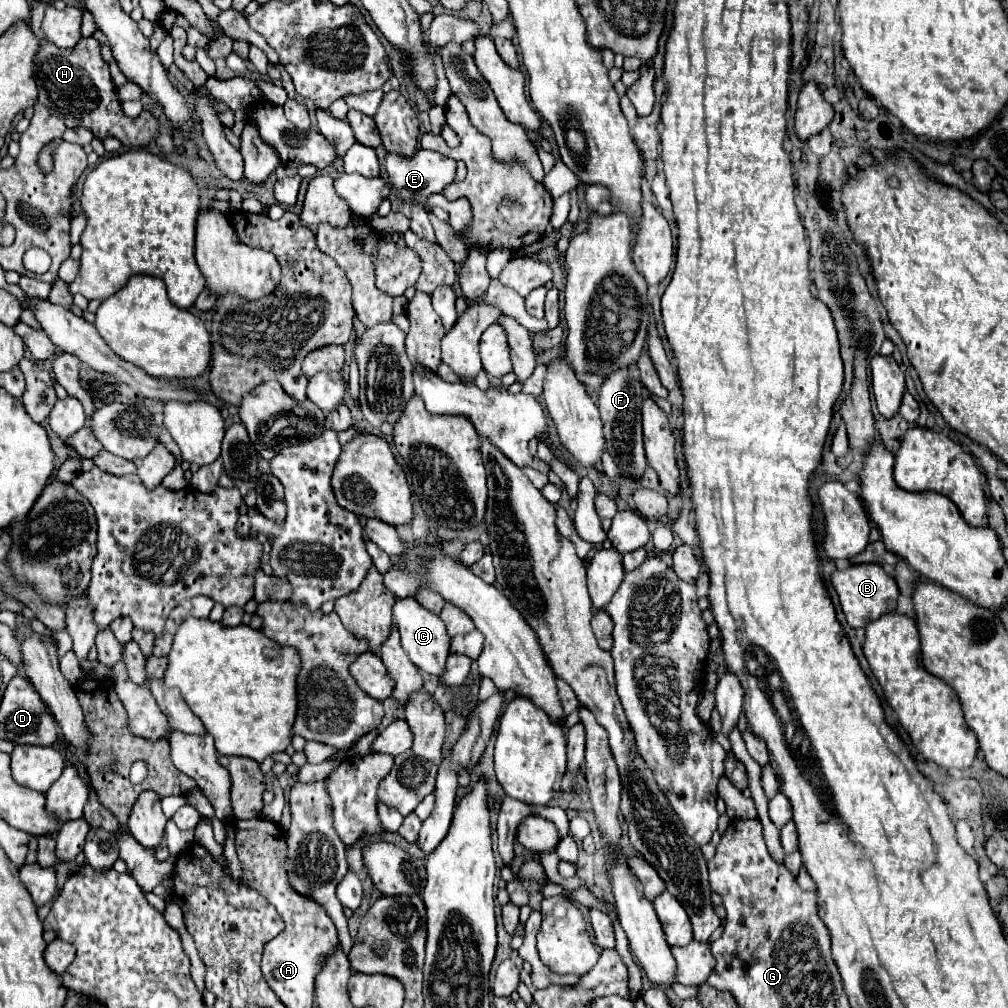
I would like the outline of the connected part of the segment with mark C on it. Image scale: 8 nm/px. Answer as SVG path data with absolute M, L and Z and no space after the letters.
M398 598L392 612L394 612L394 622L400 630L402 648L408 654L408 658L420 670L440 678L444 674L444 664L446 664L446 656L448 656L448 642L450 642L450 636L444 628L444 622L440 620L440 616L422 608L414 598Z

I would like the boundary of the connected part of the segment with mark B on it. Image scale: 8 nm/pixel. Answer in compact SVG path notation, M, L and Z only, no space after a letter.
M854 564L854 566L848 566L846 570L836 570L830 576L830 580L832 580L832 586L838 592L840 606L842 606L842 612L846 616L846 622L852 628L864 628L868 622L878 620L882 614L896 610L896 600L900 596L898 584L878 564Z

